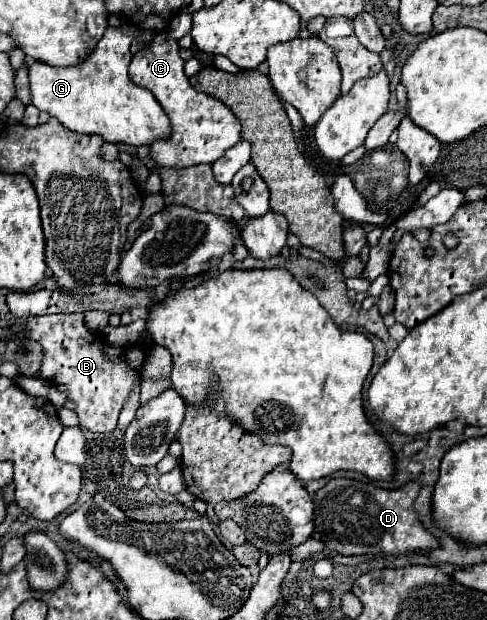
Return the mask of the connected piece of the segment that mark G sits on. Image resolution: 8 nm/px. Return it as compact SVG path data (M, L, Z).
M108 25L102 39L96 43L94 51L86 55L86 61L80 61L72 67L54 67L42 61L32 61L28 65L28 81L30 81L30 93L32 93L32 105L36 105L40 111L50 113L50 117L56 117L64 127L78 133L98 133L110 143L128 143L128 145L150 145L154 139L164 139L170 133L170 121L156 97L144 89L134 85L128 79L128 65L132 59L130 43L134 39L136 27L112 27Z

